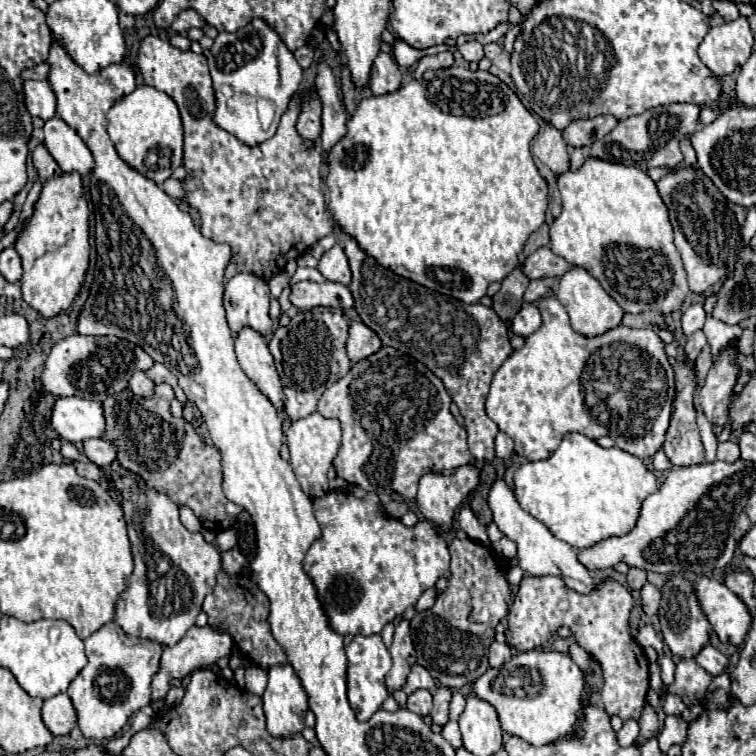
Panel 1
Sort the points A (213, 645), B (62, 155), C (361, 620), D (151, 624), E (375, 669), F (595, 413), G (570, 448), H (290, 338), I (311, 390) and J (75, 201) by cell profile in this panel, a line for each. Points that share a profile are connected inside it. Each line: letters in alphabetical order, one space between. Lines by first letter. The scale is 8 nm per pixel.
A
B
C
D
E
F
G
H I
J

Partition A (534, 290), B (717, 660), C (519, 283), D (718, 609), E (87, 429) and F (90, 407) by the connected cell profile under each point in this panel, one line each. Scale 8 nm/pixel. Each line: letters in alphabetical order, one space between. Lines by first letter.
A
B
C
D
E F

